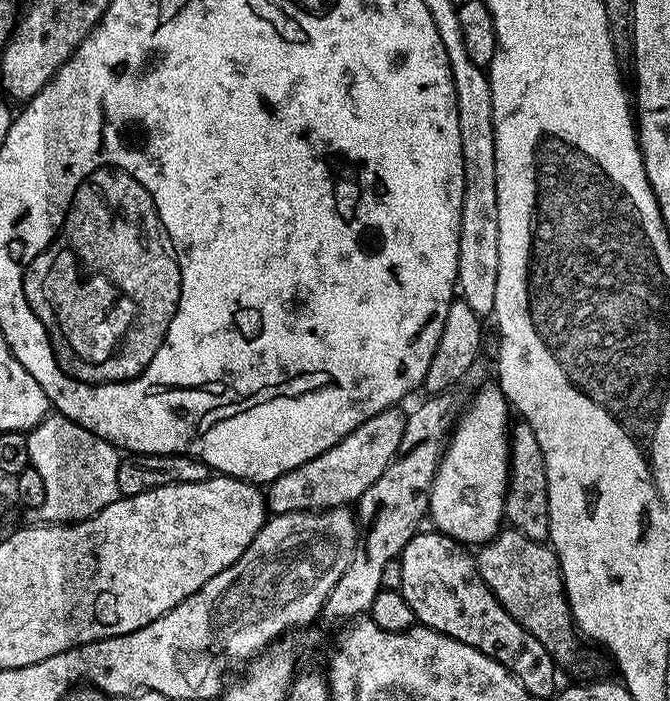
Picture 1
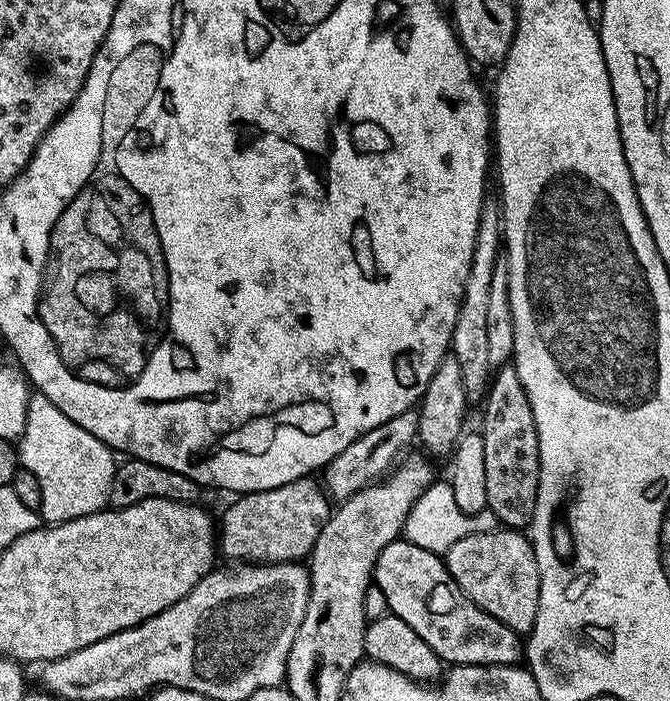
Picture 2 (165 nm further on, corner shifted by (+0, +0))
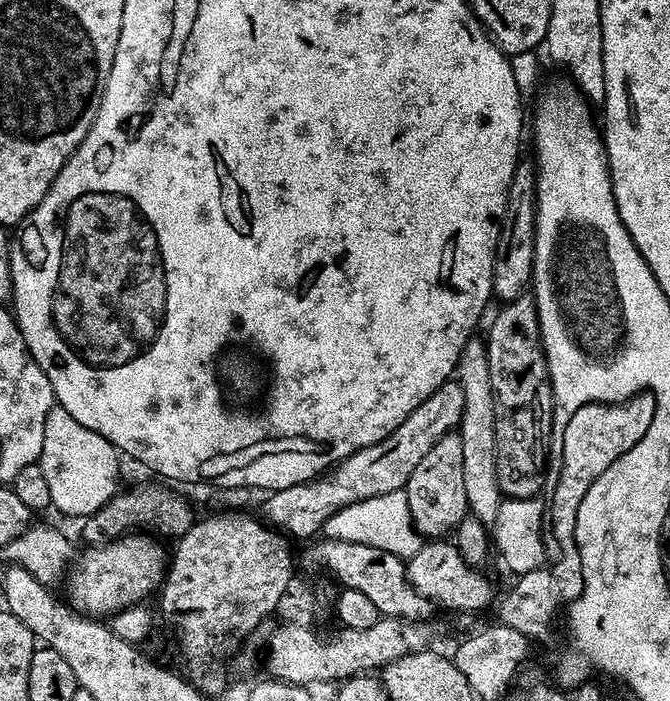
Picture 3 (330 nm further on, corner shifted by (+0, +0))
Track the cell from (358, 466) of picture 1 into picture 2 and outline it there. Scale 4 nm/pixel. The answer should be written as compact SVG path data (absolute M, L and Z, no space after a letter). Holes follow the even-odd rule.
M305 478L286 482L286 486L278 486L274 490L246 492L235 497L236 500L224 512L224 521L218 524L218 548L229 556L232 562L248 562L253 564L287 564L300 562L311 557L312 548L318 542L318 534L322 534L322 526L326 526L334 508L330 497L316 478Z

